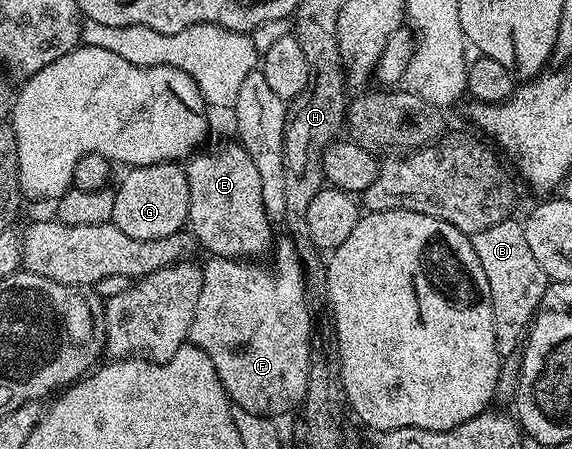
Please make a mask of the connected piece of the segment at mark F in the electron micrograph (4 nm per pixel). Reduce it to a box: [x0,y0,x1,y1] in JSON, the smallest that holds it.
[188,236,316,419]

